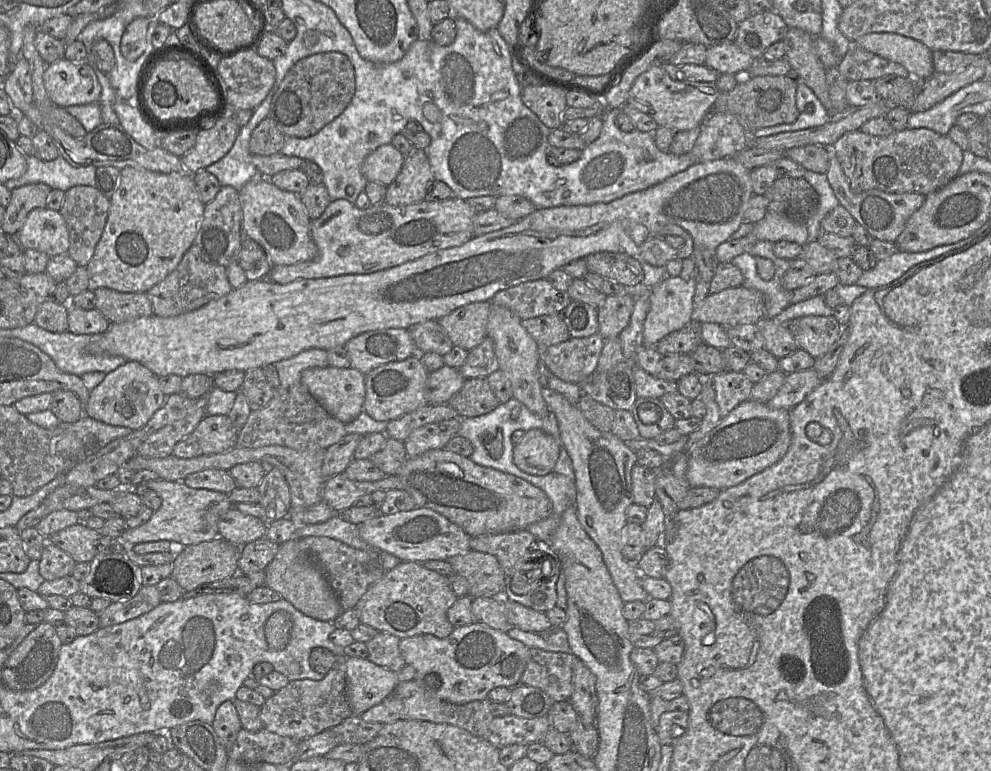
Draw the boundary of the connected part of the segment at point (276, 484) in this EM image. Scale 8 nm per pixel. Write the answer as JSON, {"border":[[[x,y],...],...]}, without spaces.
{"border":[[[272,467],[266,472],[257,487],[260,494],[261,507],[264,509],[266,526],[276,520],[288,517],[291,506],[289,485],[281,471]]]}

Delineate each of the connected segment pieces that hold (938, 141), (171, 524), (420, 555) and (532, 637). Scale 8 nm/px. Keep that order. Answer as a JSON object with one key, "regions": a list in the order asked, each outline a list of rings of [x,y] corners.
{"regions":[[[[906,128],[883,137],[854,130],[843,134],[832,149],[856,192],[877,189],[927,196],[955,179],[963,161],[963,150],[948,135],[928,128]]],[[[157,479],[149,480],[145,482],[145,485],[161,497],[162,503],[146,523],[133,529],[129,528],[125,532],[121,540],[127,547],[158,540],[168,540],[175,547],[186,547],[211,541],[219,537],[218,520],[234,506],[228,494],[208,489],[194,489],[181,481]]],[[[424,507],[391,515],[379,515],[358,525],[359,536],[372,548],[390,553],[401,561],[423,563],[429,560],[447,560],[470,550],[471,538],[461,527],[438,512]]],[[[513,627],[507,634],[528,648],[539,648],[549,652],[570,652],[567,634],[562,627],[551,627],[545,632],[525,632]]]]}

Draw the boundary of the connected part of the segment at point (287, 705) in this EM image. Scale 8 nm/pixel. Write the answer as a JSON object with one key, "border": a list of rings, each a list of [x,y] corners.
{"border":[[[337,655],[336,662],[321,680],[289,681],[285,687],[265,699],[260,708],[264,728],[280,736],[302,741],[337,726],[351,716],[353,713],[345,688],[345,658],[345,655]]]}

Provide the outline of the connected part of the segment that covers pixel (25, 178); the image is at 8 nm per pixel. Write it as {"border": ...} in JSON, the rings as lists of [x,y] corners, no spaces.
{"border":[[[34,155],[27,156],[26,170],[19,178],[3,184],[9,190],[32,183],[44,183],[52,189],[66,191],[73,186],[95,187],[96,169],[93,165],[73,166],[61,155],[51,161],[42,161]]]}

